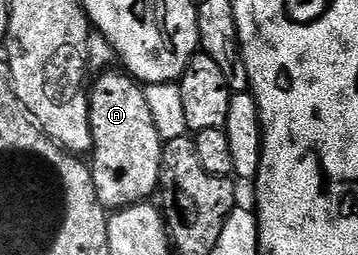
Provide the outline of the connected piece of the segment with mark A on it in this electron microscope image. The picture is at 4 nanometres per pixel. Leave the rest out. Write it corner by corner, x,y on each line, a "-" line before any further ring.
103,71
91,86
88,108
92,179
98,200
109,212
147,203
152,198
151,194
159,191
163,145
141,83
125,71
114,71

